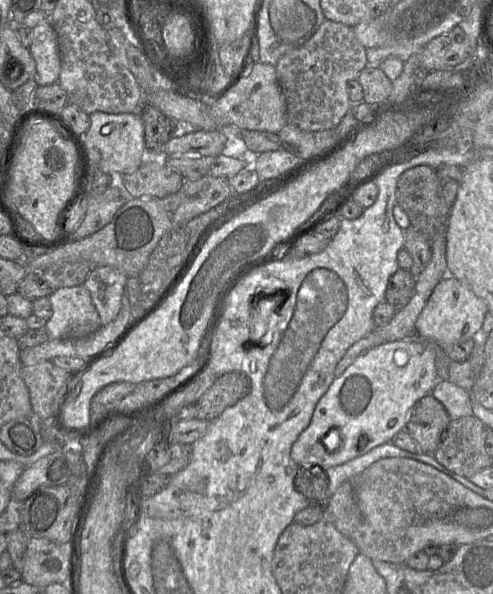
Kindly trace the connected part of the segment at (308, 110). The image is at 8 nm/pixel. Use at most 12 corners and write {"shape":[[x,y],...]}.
{"shape":[[325,19],[275,65],[287,124],[335,129],[366,65],[353,28]]}

